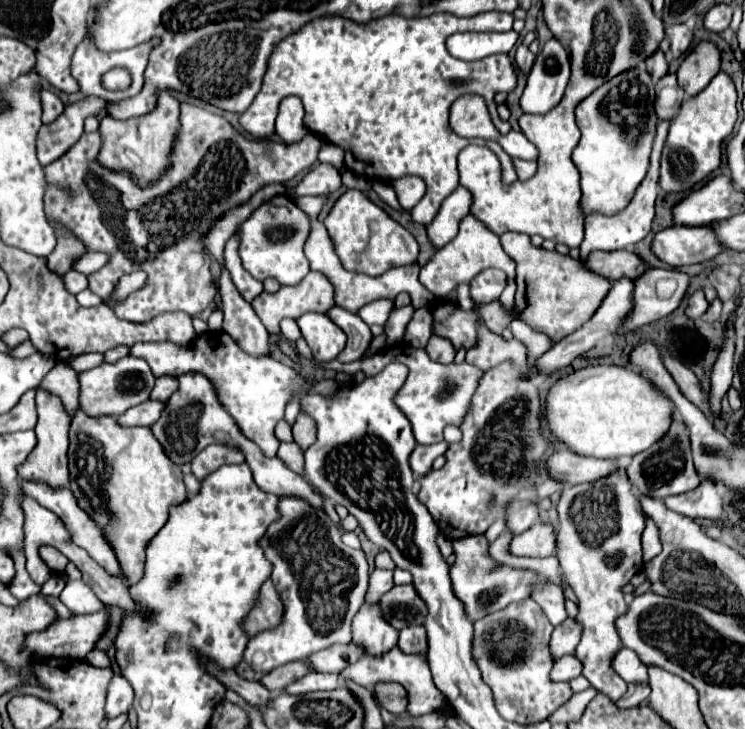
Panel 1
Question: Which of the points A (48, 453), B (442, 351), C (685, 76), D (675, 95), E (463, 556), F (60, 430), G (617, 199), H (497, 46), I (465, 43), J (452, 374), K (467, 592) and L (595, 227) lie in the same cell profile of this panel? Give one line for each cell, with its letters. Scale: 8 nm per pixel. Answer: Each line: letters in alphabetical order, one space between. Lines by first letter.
A F
B
C
D
E K
G
H I
J
L

